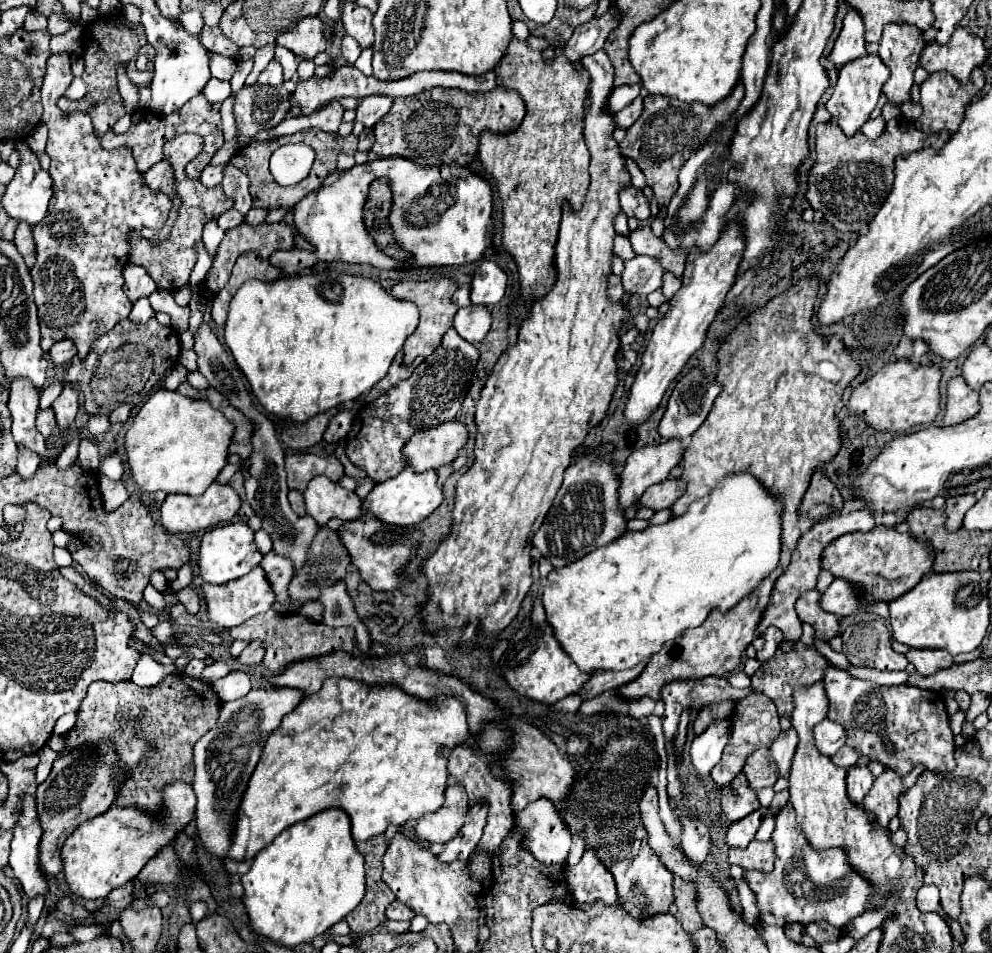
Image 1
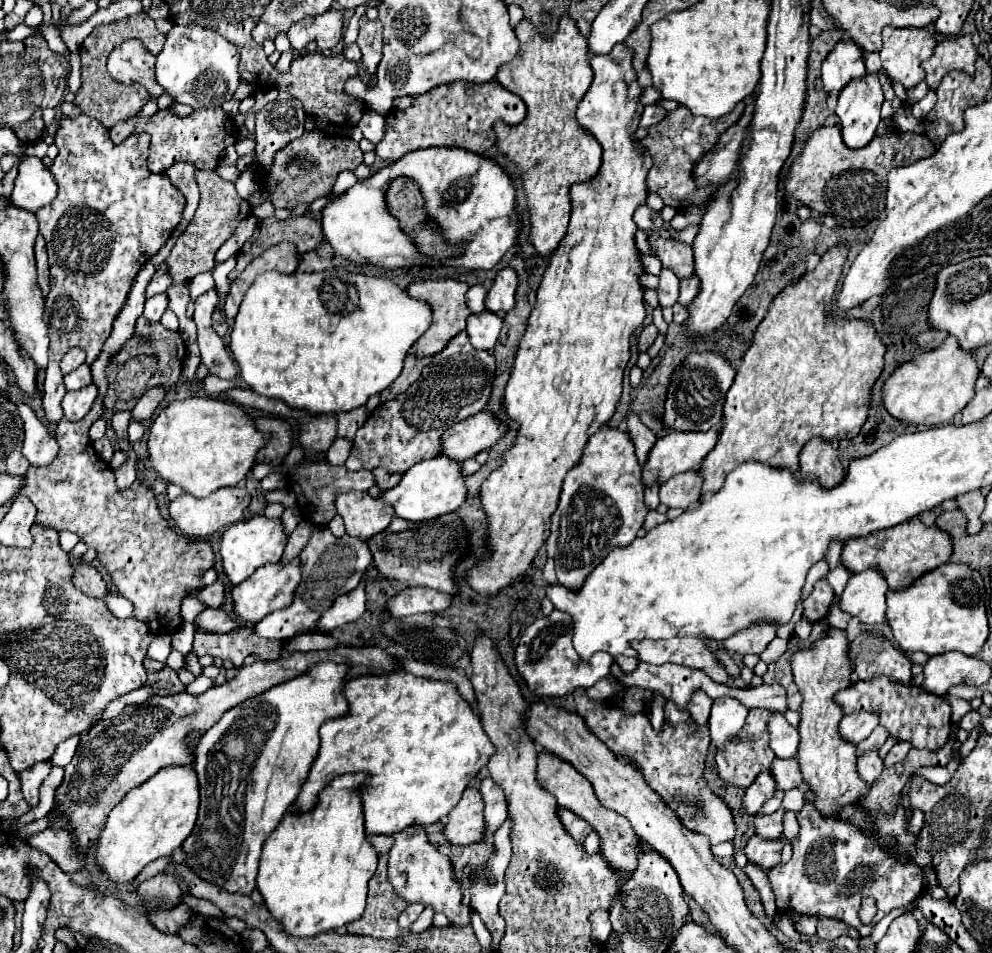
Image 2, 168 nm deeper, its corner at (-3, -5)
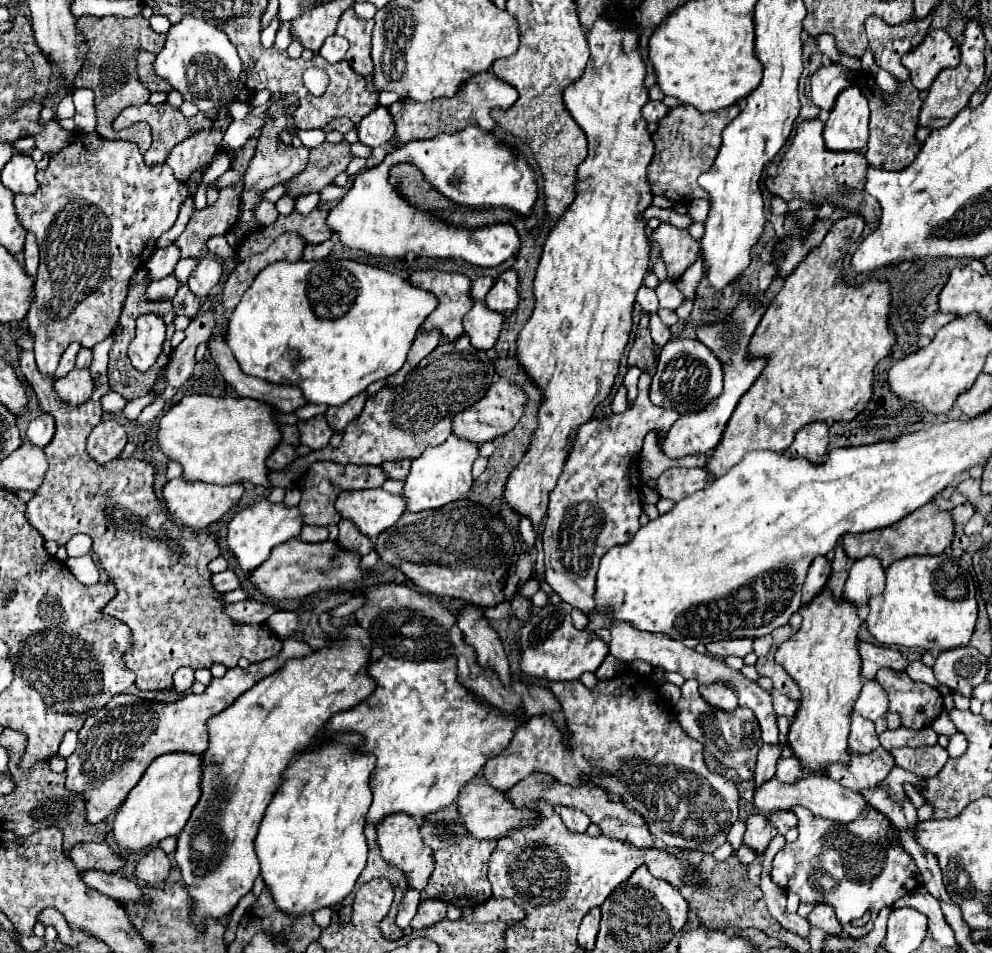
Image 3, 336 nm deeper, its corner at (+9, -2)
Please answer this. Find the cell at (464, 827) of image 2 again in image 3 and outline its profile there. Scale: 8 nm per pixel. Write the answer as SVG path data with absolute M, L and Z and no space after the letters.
M466 783L460 789L460 795L456 797L456 807L458 813L464 821L464 827L468 831L468 835L472 835L474 839L498 839L502 835L506 835L510 829L516 829L520 825L532 825L534 823L534 813L530 809L512 809L510 801L504 797L502 791L496 791L494 787L490 787L488 783Z

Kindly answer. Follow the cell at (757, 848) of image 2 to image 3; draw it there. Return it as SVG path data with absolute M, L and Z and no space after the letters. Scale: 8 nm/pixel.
M752 815L746 821L746 833L744 833L744 845L754 849L758 855L762 855L768 849L768 843L776 835L776 827L772 827L764 815Z

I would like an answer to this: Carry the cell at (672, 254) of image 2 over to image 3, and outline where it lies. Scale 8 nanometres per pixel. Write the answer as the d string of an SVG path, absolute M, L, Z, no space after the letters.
M660 223L660 227L652 231L652 241L660 247L670 281L678 279L698 257L698 243L686 229L672 227L670 223Z

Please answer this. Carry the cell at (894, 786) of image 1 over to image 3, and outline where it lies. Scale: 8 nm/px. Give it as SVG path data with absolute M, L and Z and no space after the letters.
M878 747L876 751L866 755L852 755L848 771L844 771L844 767L840 765L828 767L828 777L852 791L864 791L876 789L886 779L892 767L894 757L886 749Z

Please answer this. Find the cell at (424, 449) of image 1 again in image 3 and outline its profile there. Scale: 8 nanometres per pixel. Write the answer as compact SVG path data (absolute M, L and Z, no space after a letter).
M498 377L492 387L488 389L488 393L484 395L484 399L480 399L478 403L474 403L472 407L464 409L460 415L456 415L456 419L452 419L452 435L466 439L470 443L486 443L486 441L494 441L502 435L506 435L508 431L512 431L512 427L518 423L522 411L524 411L524 403L526 403L526 395L522 395L522 391L514 385L510 385L508 379Z

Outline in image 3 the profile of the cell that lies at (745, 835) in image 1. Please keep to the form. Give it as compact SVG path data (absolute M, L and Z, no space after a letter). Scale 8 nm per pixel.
M774 811L768 815L768 821L778 829L780 835L786 835L788 829L796 825L796 815L792 811Z

